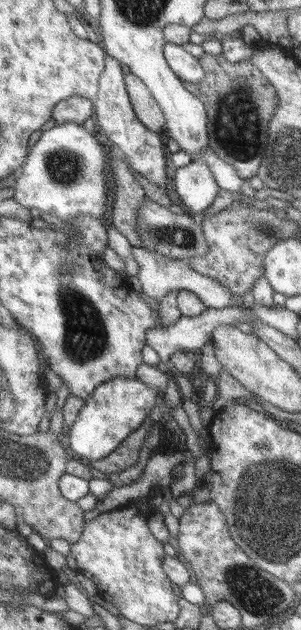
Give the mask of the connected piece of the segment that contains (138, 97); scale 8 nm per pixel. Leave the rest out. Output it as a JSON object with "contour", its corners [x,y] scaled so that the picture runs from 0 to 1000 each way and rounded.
{"contour":[[[429,116],[419,119],[419,138],[432,149],[435,167],[445,168],[449,183],[495,205],[532,210],[532,203],[551,195],[551,184],[488,135],[465,127],[465,122]]]}

